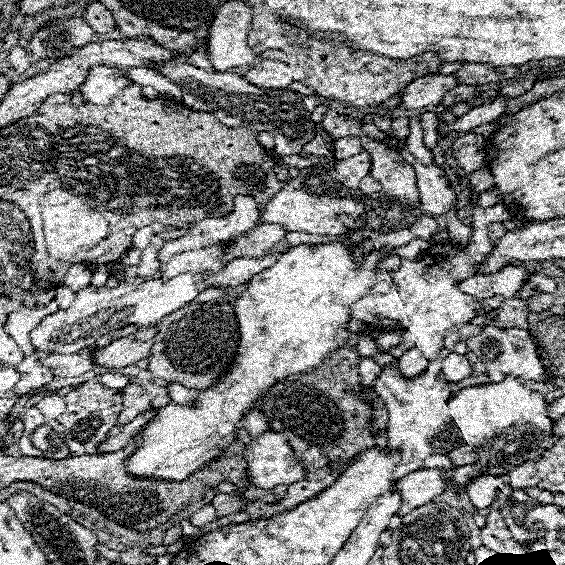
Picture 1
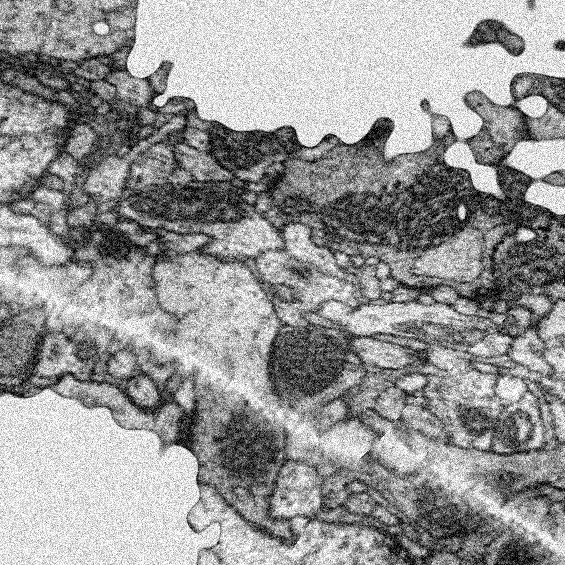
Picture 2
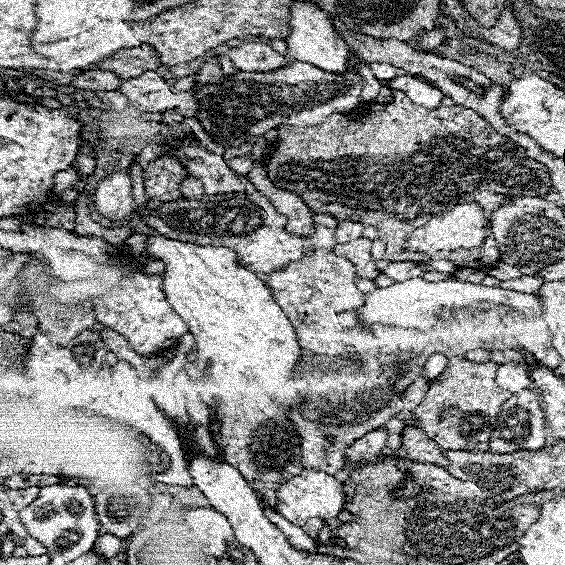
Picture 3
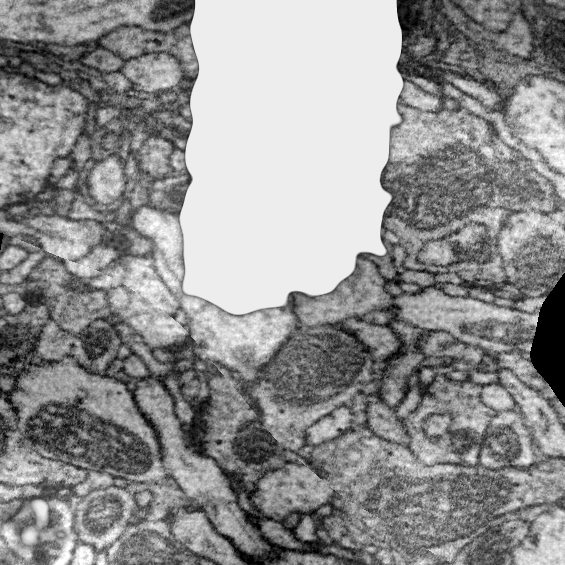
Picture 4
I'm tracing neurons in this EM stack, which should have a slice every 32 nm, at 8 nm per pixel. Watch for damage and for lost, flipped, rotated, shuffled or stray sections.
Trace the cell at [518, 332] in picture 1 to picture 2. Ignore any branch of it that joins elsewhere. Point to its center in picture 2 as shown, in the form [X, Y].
[79, 356]

